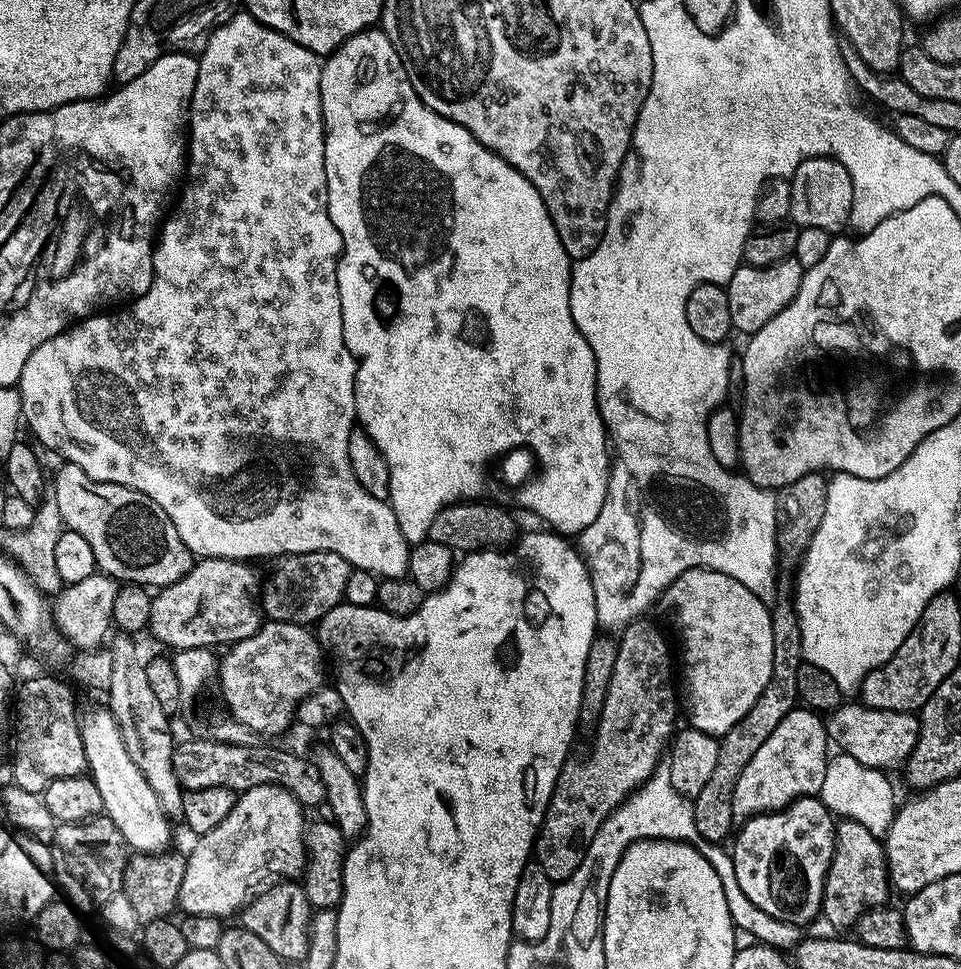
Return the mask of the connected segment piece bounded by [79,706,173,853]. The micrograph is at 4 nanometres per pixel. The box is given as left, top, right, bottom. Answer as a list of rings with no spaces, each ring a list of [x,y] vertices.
[[[107,707],[92,708],[79,717],[82,750],[88,763],[86,772],[92,777],[94,786],[102,793],[103,815],[118,826],[124,843],[133,853],[162,852],[172,840],[172,828],[168,815],[162,810],[150,782],[142,778],[142,770],[134,766],[130,753],[126,751],[126,742],[122,742],[122,730]]]

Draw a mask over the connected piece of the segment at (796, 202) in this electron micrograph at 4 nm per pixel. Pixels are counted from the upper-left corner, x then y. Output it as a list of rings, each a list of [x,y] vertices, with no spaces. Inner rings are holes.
[[[811,156],[803,160],[790,179],[790,219],[793,224],[800,228],[818,226],[818,230],[836,234],[843,229],[840,228],[843,224],[847,225],[851,221],[854,186],[842,162],[833,160],[831,156]]]

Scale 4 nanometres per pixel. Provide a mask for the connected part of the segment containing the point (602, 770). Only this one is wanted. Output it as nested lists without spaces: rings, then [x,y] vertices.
[[[648,618],[633,620],[631,624],[626,625],[619,633],[617,657],[614,663],[613,676],[610,678],[609,690],[606,691],[605,702],[602,705],[600,717],[597,718],[594,725],[594,733],[592,736],[592,745],[588,748],[588,753],[585,756],[569,755],[564,761],[562,770],[556,779],[556,785],[552,791],[552,797],[548,803],[548,807],[544,809],[544,820],[540,823],[540,831],[536,834],[536,842],[534,845],[534,860],[540,864],[542,870],[553,882],[559,882],[570,878],[570,874],[574,874],[574,870],[578,870],[578,866],[582,862],[584,852],[588,848],[588,843],[594,838],[594,834],[598,834],[598,830],[602,826],[602,822],[608,817],[612,811],[620,804],[623,804],[633,792],[638,791],[648,779],[656,773],[657,768],[661,767],[662,757],[665,755],[666,749],[669,747],[670,741],[674,736],[676,724],[676,696],[678,700],[678,688],[672,685],[672,656],[668,653],[668,644],[664,641],[664,636],[648,621]]]

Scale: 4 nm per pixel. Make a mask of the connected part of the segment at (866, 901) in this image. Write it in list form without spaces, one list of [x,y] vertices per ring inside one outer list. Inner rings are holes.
[[[841,819],[836,827],[836,847],[824,883],[824,897],[820,911],[836,928],[853,927],[865,908],[878,908],[889,903],[890,881],[888,859],[884,856],[881,837],[870,834],[862,822]]]

